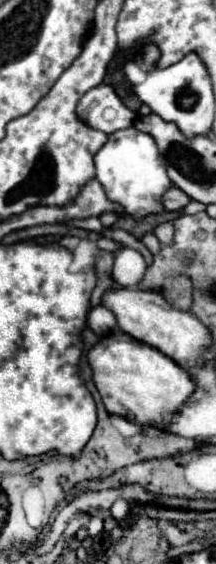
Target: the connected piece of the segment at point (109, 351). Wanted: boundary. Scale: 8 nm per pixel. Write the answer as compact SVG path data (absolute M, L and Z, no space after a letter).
M125 334L105 336L87 354L87 360L93 368L93 380L107 412L123 416L141 428L165 430L165 426L169 426L173 416L195 392L195 382L187 370L177 366L163 352L157 352L157 348L149 348Z

